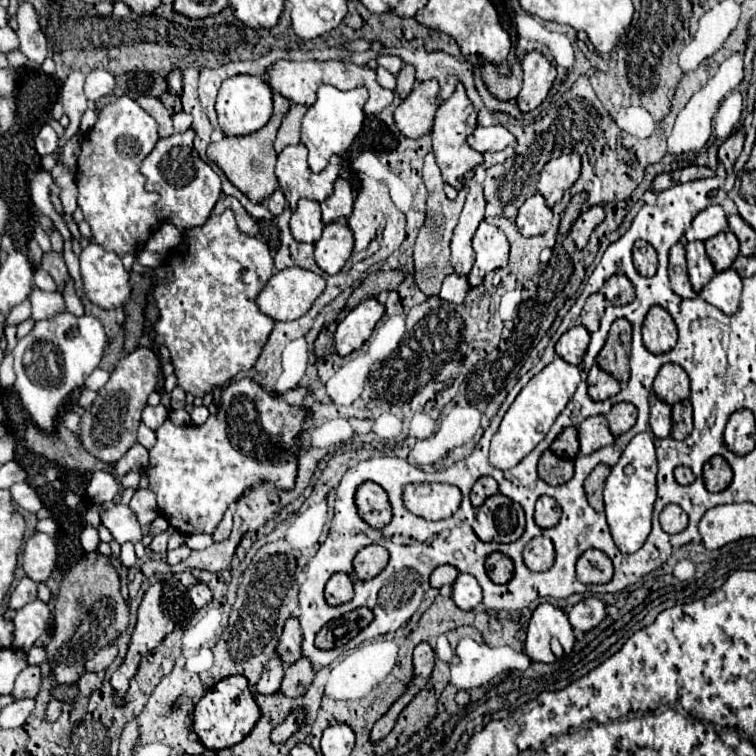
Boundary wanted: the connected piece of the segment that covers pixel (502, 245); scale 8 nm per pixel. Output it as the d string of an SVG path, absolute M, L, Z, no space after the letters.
M485 220L479 224L479 228L473 236L473 250L477 254L477 260L467 276L471 286L479 286L487 272L507 266L509 242L497 226L487 224Z

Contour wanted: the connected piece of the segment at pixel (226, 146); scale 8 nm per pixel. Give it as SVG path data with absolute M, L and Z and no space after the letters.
M275 92L273 94L273 116L261 130L247 134L247 136L225 136L221 142L213 142L207 148L207 158L211 162L215 162L225 172L229 182L235 188L239 188L255 204L269 198L277 188L277 178L275 178L277 154L273 150L273 138L277 136L277 130L281 126L281 118L287 114L289 106L291 106L291 102Z

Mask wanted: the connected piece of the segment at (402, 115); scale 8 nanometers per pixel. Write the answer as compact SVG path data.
M435 80L417 82L411 94L395 108L395 124L407 138L419 138L431 132L437 112L437 92L439 84Z

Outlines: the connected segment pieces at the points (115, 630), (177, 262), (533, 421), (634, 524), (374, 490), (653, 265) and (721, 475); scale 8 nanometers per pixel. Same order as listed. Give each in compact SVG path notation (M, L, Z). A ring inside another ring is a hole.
M91 552L67 572L61 582L53 614L55 630L51 642L45 646L47 662L57 684L75 684L85 670L85 662L93 658L101 646L113 644L129 624L129 608L119 594L119 574L107 556Z
M225 210L221 216L211 214L209 220L205 222L205 226L201 226L201 228L191 228L191 230L183 232L183 240L181 240L179 246L165 258L165 262L167 262L169 268L173 270L173 276L171 276L169 282L163 282L163 284L161 284L161 280L157 280L155 286L153 286L153 298L155 298L155 304L157 304L157 308L159 308L159 318L157 318L155 326L153 326L153 328L155 328L155 334L157 334L157 336L155 336L155 342L169 348L169 352L171 352L171 362L173 362L175 376L177 376L177 386L181 386L185 392L191 392L193 396L205 396L205 394L209 394L215 386L223 386L223 384L227 384L229 380L233 380L241 370L249 370L251 366L255 366L255 362L257 362L257 358L259 358L259 354L261 354L261 350L263 350L263 346L265 346L265 342L267 342L267 338L269 338L269 334L271 334L271 330L273 330L273 326L275 326L275 320L269 318L269 316L265 316L265 314L257 308L257 304L255 304L257 294L263 290L265 282L273 276L273 258L271 258L271 254L269 254L267 244L265 244L263 240L255 238L255 236L241 234L239 228L237 228L237 224L235 224L233 212L231 212L231 210Z
M555 358L549 366L545 366L539 374L535 374L525 388L517 394L515 402L505 412L499 430L491 440L489 462L499 470L509 470L517 466L549 432L555 418L563 412L571 396L575 394L579 382L579 370L573 364L567 364L563 358Z
M641 432L627 444L627 448L623 450L619 462L611 468L611 474L607 476L605 492L603 492L607 524L609 524L611 536L615 540L615 546L623 554L637 552L649 536L653 502L655 502L655 496L657 496L655 474L657 474L657 456L655 456L655 446L653 446L653 434L651 432ZM627 466L633 466L635 472L625 474L623 470Z
M363 482L357 488L355 506L359 516L373 528L385 528L389 524L389 518L393 518L385 490L381 490L381 486L375 482Z
M637 240L633 246L633 264L641 276L653 276L657 270L657 252L645 240Z
M713 456L703 466L703 480L709 492L721 492L731 484L733 470L723 456Z

